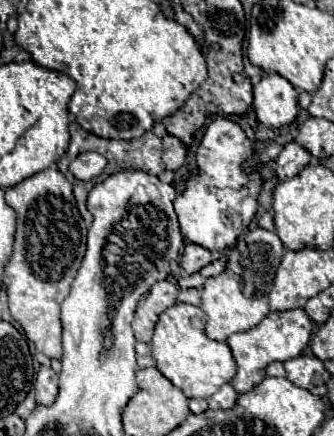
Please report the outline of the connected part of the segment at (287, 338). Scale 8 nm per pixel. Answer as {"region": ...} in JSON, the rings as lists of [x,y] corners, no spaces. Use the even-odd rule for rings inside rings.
{"region":[[[303,309],[297,311],[283,311],[283,313],[269,313],[255,329],[249,329],[245,333],[237,333],[231,335],[227,339],[227,345],[233,351],[233,357],[237,361],[237,375],[231,381],[233,389],[241,395],[251,391],[253,387],[257,387],[263,377],[265,377],[265,367],[271,361],[285,361],[285,359],[293,359],[299,357],[301,351],[307,347],[309,339],[311,339],[311,329],[313,323],[311,319],[305,315]]]}

